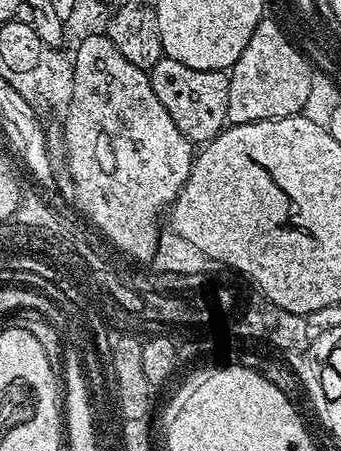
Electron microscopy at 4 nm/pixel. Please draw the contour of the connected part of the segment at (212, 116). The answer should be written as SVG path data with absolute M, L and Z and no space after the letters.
M167 55L148 70L151 90L155 90L155 98L163 102L163 110L171 114L171 122L175 122L183 135L194 145L204 146L226 127L227 90L229 89L229 72L215 70L191 70L191 66L183 66L183 62L175 62Z

